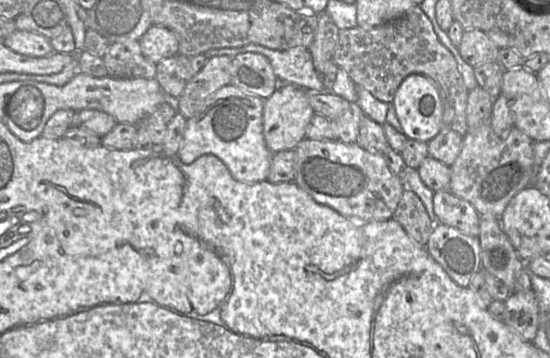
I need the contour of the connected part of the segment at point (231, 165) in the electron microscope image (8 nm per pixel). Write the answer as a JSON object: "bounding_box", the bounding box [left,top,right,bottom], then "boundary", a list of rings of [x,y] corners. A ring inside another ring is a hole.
{"bounding_box":[177,84,274,182],"boundary":[[[232,84],[223,86],[206,101],[200,113],[187,120],[177,157],[184,164],[191,164],[203,155],[214,155],[239,182],[267,180],[274,153],[267,147],[263,134],[264,102],[262,98],[245,93]]]}

